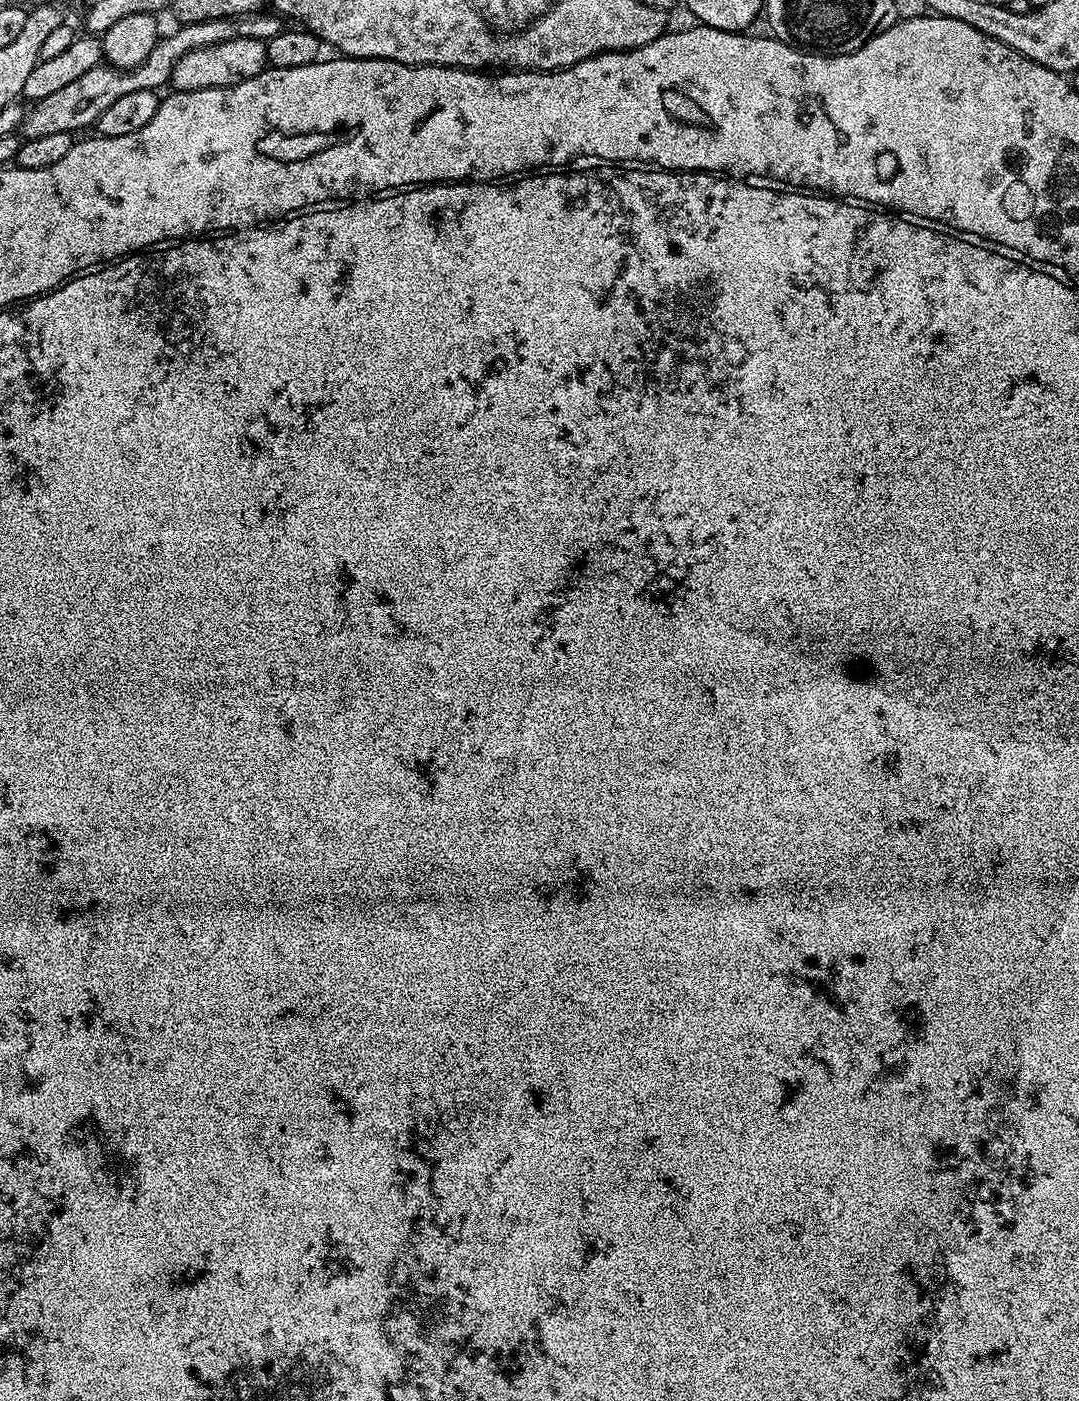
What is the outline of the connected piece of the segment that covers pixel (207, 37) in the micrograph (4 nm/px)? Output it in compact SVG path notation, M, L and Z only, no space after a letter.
M268 10L231 16L230 18L210 18L210 22L194 22L182 24L175 29L177 32L161 35L156 41L154 50L146 54L146 62L133 68L113 68L111 64L102 62L94 66L94 70L86 70L74 82L60 88L54 94L35 101L25 111L18 132L24 140L43 138L49 134L79 133L79 128L91 129L100 119L103 112L111 106L117 98L122 98L134 90L160 90L172 78L172 71L182 58L182 54L190 54L190 50L202 50L202 46L214 46L218 42L230 42L230 38L258 38L267 41L282 31L282 20L279 15Z

